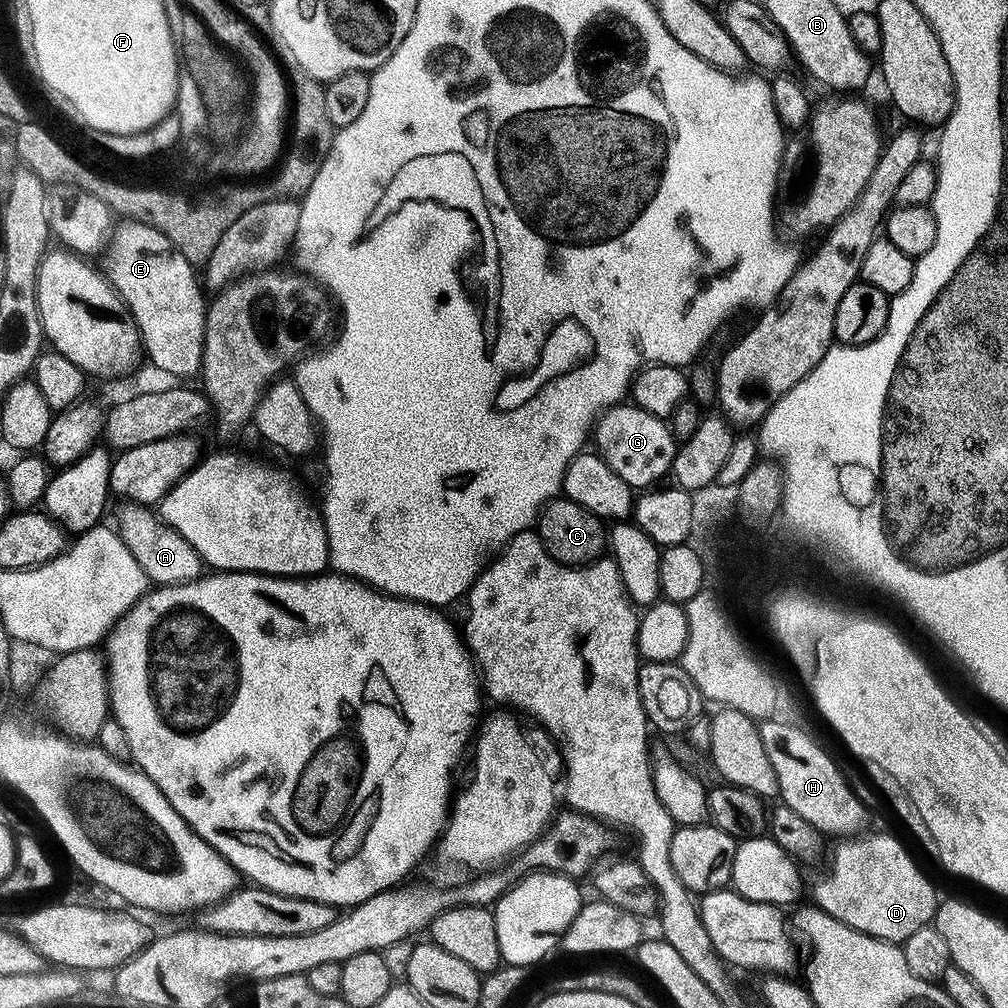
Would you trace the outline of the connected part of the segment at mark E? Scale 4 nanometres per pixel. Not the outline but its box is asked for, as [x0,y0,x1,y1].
[107,220,206,376]

